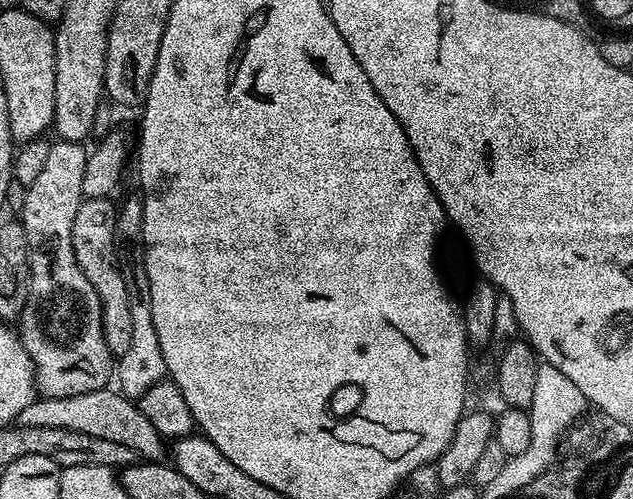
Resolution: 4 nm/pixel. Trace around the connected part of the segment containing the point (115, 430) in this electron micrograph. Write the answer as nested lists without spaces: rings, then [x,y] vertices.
[[[113,389],[92,391],[75,397],[34,398],[31,405],[27,405],[27,408],[17,415],[16,422],[21,427],[75,429],[75,433],[88,433],[91,437],[119,441],[145,461],[161,461],[167,455],[166,440],[155,429],[155,425],[151,425],[151,421],[143,417],[140,406],[130,396],[122,395]]]

